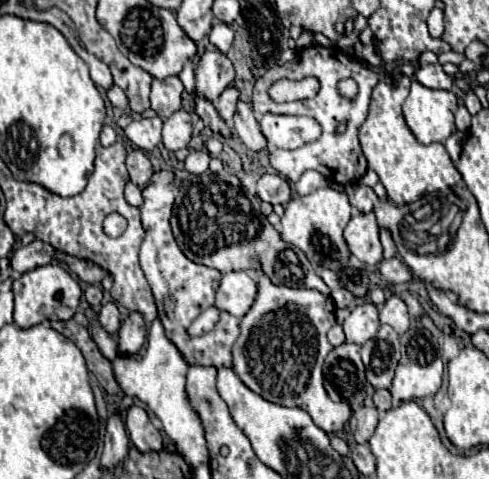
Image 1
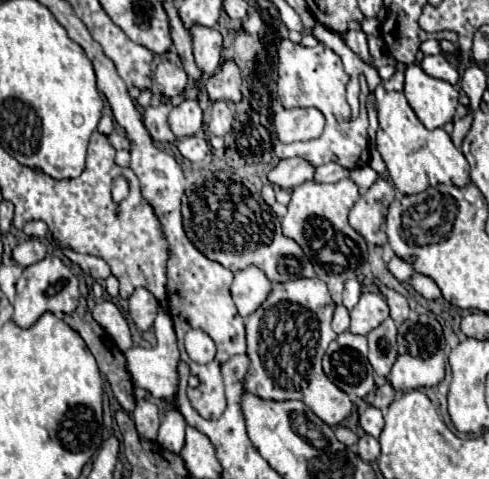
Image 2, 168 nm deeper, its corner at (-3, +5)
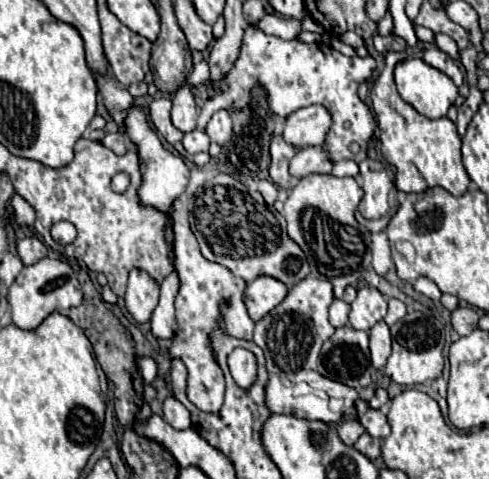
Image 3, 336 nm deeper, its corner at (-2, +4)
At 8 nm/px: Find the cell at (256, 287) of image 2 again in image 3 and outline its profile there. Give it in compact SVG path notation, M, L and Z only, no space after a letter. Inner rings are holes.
M260 275L246 287L246 307L254 321L260 321L270 309L278 307L282 303L282 297L286 297L290 289L282 285L280 281L274 281L274 277Z

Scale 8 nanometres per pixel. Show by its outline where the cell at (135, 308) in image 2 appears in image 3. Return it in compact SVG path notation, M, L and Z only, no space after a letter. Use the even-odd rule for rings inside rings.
M132 269L126 289L126 307L138 323L150 321L154 307L158 305L158 283L142 269Z

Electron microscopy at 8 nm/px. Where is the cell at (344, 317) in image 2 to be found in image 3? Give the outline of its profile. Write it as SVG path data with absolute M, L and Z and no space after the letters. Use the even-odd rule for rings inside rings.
M336 299L332 303L332 307L330 307L330 323L334 327L346 325L348 323L348 313L350 313L350 305L344 303L344 301L340 301L340 299Z

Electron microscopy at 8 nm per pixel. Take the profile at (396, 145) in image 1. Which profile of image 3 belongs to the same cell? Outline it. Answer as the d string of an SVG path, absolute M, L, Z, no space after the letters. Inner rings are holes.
M389 51L384 55L384 68L374 81L370 91L372 111L378 121L378 145L384 159L396 167L396 187L404 193L422 193L430 187L444 187L454 197L466 193L470 177L462 165L460 137L456 125L448 117L428 119L420 115L412 105L402 101L394 85L394 69L398 62L408 57L405 51Z

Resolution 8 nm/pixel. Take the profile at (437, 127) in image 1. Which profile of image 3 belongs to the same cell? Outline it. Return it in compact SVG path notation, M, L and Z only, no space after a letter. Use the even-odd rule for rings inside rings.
M412 57L412 59L404 59L396 65L394 69L394 81L398 87L400 97L410 103L418 113L422 113L428 119L438 119L444 117L448 107L456 101L458 97L458 87L454 85L454 81L450 81L450 77L446 77L442 71L434 69L432 65L426 65L422 59Z

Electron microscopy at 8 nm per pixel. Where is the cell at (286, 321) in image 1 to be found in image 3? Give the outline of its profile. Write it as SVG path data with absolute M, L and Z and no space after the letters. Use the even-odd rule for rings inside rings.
M306 277L294 287L290 287L290 293L286 299L270 311L264 319L256 323L254 329L254 341L262 347L266 355L266 367L268 367L268 385L266 385L266 405L272 413L284 413L284 415L296 415L308 419L308 411L296 409L292 389L298 381L306 381L308 385L316 389L324 389L330 397L342 397L346 407L352 407L358 393L356 389L350 389L348 385L342 385L338 381L330 381L322 377L316 369L318 353L322 341L330 339L334 333L334 327L328 321L328 307L332 305L332 285L330 281L320 281Z

